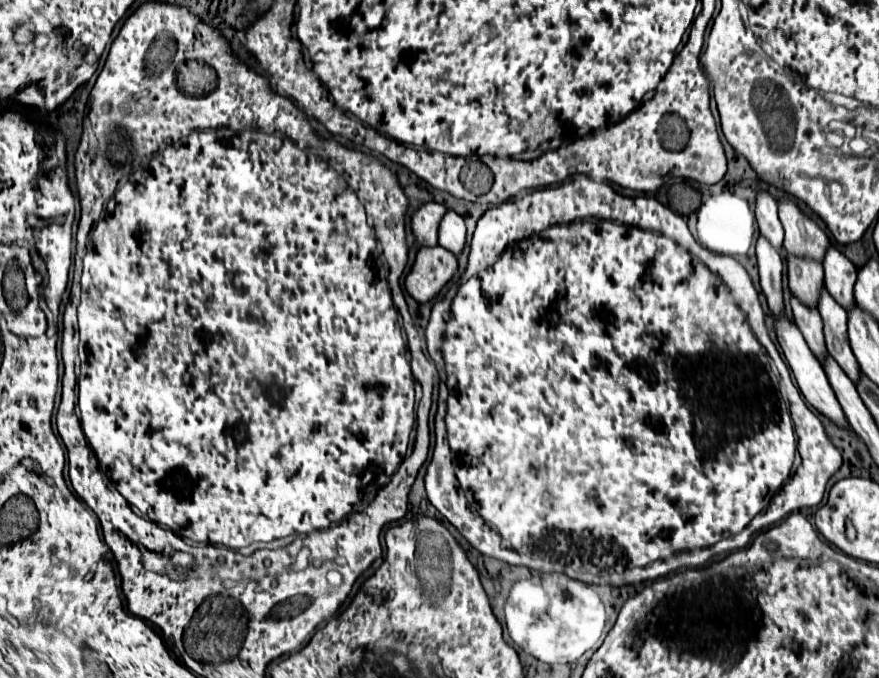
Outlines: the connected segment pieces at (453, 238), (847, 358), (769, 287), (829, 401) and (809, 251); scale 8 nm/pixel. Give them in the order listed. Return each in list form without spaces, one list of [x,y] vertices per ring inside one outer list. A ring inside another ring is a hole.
[[[448,211],[440,223],[440,245],[454,255],[460,255],[466,245],[466,223],[454,211]]]
[[[824,289],[820,295],[820,305],[818,311],[824,321],[824,335],[826,335],[826,347],[830,355],[836,359],[836,363],[842,367],[842,371],[854,381],[860,381],[860,365],[852,353],[850,339],[848,339],[848,315],[834,299],[830,293]]]
[[[760,237],[756,243],[758,269],[760,269],[760,287],[768,299],[768,307],[772,315],[784,313],[784,295],[782,295],[782,257],[770,247],[770,243]]]
[[[782,315],[780,319],[776,319],[774,325],[776,325],[778,341],[780,341],[780,345],[782,345],[782,351],[784,351],[784,355],[786,355],[786,361],[788,361],[788,365],[790,365],[794,377],[796,377],[796,383],[798,383],[798,387],[800,387],[804,399],[806,399],[818,413],[822,413],[824,417],[828,417],[828,419],[830,419],[834,425],[838,425],[840,429],[850,429],[848,419],[846,419],[846,415],[844,415],[844,411],[842,411],[842,407],[840,407],[840,403],[838,403],[834,391],[832,391],[832,387],[830,387],[830,383],[828,383],[828,377],[826,377],[826,373],[824,373],[824,367],[818,363],[818,359],[814,359],[814,353],[808,349],[808,343],[802,339],[802,333],[798,331],[798,327],[796,327],[794,323],[790,323],[790,319],[788,319],[786,315]]]
[[[792,199],[780,201],[778,213],[786,231],[784,237],[786,253],[792,257],[804,257],[822,263],[830,247],[830,239],[826,237],[826,233],[810,217],[806,217]]]

